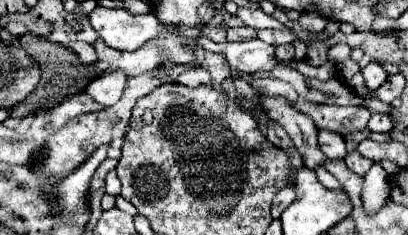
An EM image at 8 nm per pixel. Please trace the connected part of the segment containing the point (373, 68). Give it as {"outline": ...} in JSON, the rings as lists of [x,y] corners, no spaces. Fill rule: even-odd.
{"outline":[[[370,62],[366,68],[362,68],[362,74],[364,74],[364,80],[366,80],[366,86],[368,88],[378,88],[384,80],[386,80],[386,70],[378,64],[378,62]]]}

